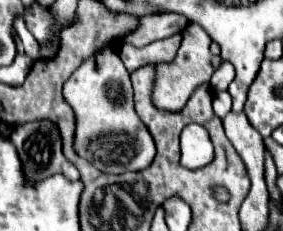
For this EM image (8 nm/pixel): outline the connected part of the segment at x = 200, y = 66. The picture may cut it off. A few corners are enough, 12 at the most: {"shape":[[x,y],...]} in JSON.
{"shape":[[190,24],[172,62],[154,64],[152,104],[180,112],[212,78],[210,36]]}

